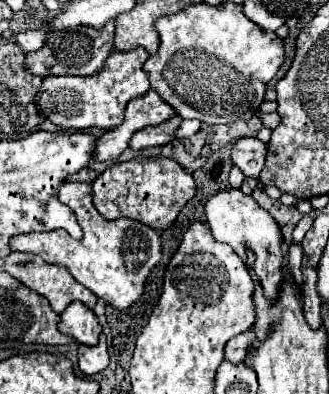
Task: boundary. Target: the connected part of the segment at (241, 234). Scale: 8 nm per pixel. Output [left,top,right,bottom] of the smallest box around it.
[205,189,285,301]

